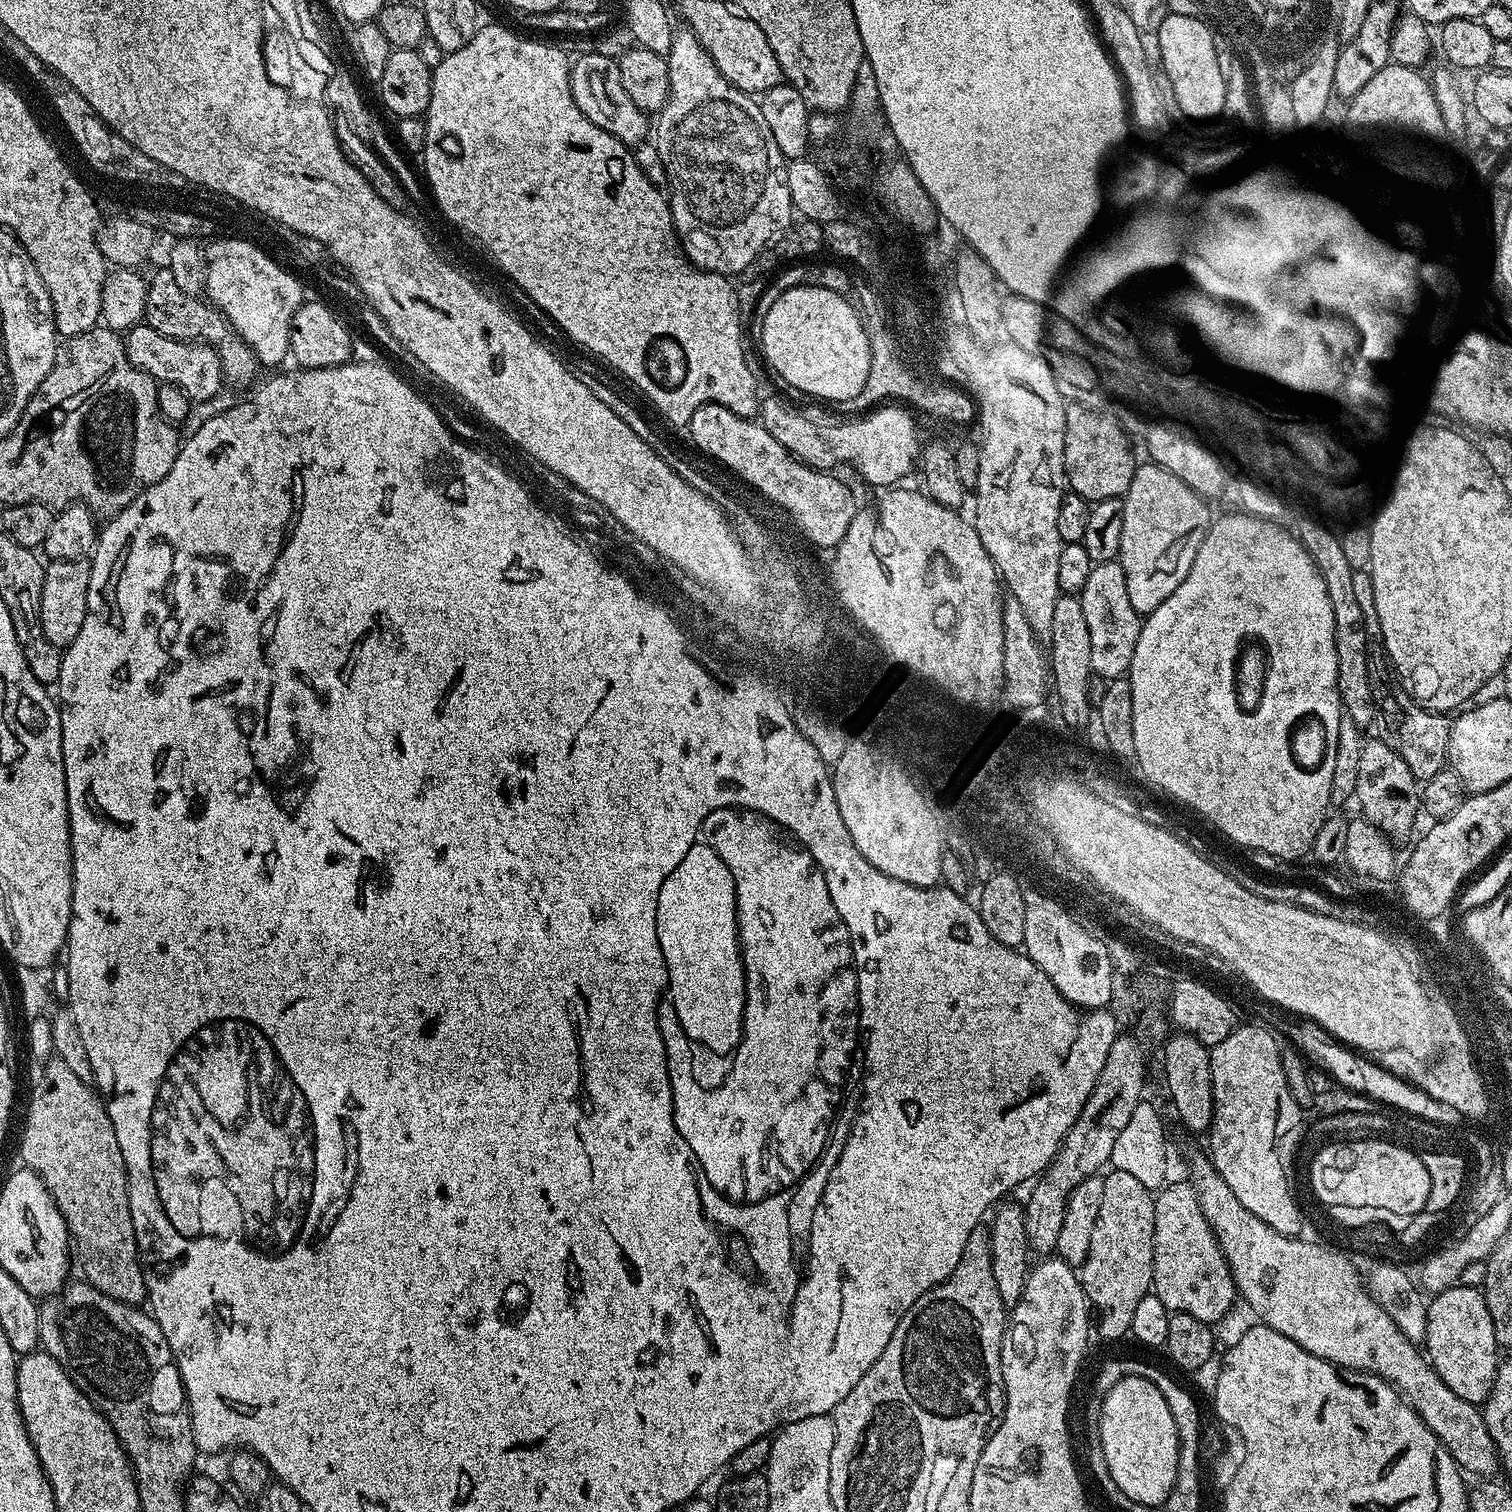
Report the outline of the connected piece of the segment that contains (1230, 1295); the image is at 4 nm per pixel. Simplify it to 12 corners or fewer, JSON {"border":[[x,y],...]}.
{"border":[[1191,1183],[1154,1196],[1152,1292],[1215,1325],[1237,1303]]}

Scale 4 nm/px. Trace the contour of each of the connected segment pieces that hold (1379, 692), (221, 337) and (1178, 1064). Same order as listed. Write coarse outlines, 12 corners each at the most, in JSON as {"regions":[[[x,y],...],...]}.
{"regions":[[[1383,647],[1368,657],[1382,738],[1417,781],[1445,771],[1452,724],[1396,679]],[[160,266],[143,323],[216,349],[227,383],[248,384],[256,355],[215,304]],[[1177,1031],[1162,1045],[1176,1116],[1207,1133],[1214,1118],[1212,1054]]]}

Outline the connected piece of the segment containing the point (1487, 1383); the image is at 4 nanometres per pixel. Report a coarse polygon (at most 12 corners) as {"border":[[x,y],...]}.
{"border":[[1481,1289],[1428,1304],[1428,1363],[1483,1405],[1502,1363]]}

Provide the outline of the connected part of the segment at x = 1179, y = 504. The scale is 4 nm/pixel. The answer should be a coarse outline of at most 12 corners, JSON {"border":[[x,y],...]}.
{"border":[[1135,469],[1118,557],[1130,606],[1158,610],[1206,531],[1181,485]]}

